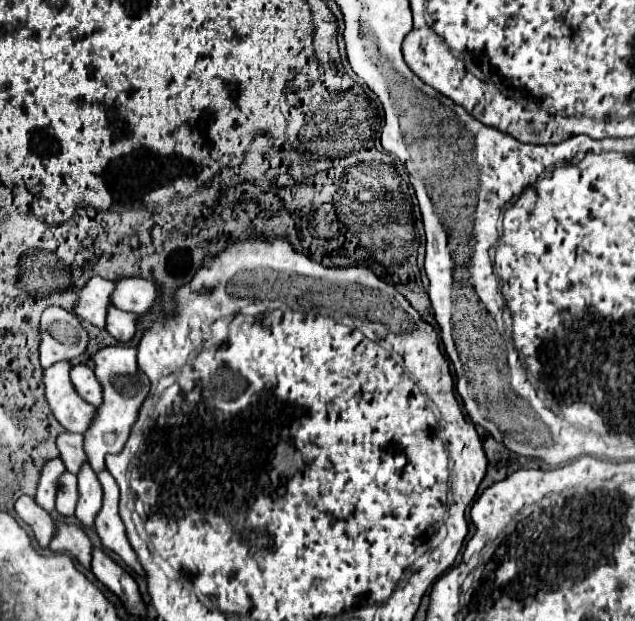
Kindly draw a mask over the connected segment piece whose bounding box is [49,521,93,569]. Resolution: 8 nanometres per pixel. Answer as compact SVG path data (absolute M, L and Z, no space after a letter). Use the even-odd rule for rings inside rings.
M57 521L57 533L49 545L53 553L73 555L85 569L91 569L91 551L93 545L79 525L65 525Z

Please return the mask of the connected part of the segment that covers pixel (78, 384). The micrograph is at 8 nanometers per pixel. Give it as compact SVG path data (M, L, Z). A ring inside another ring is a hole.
M75 365L71 369L71 381L85 401L89 401L95 407L99 407L103 403L103 389L101 389L101 383L95 377L93 369L89 369L87 365Z

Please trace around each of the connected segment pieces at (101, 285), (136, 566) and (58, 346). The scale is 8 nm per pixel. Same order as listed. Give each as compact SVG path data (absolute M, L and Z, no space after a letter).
M93 277L79 293L79 303L75 307L75 315L105 329L107 309L111 305L111 293L115 289L115 281L107 281L103 277Z
M101 471L99 481L103 485L103 507L95 519L95 531L101 539L101 545L117 553L125 565L129 565L135 573L145 577L145 571L127 541L125 525L119 517L119 487L109 471Z
M49 307L41 317L41 365L47 369L57 361L71 361L87 351L89 335L79 319L61 309Z

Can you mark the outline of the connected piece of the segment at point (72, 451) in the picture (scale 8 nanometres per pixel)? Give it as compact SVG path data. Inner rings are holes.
M61 433L57 437L57 447L61 451L61 459L69 473L77 475L83 463L87 463L87 455L83 449L83 435L79 433Z

